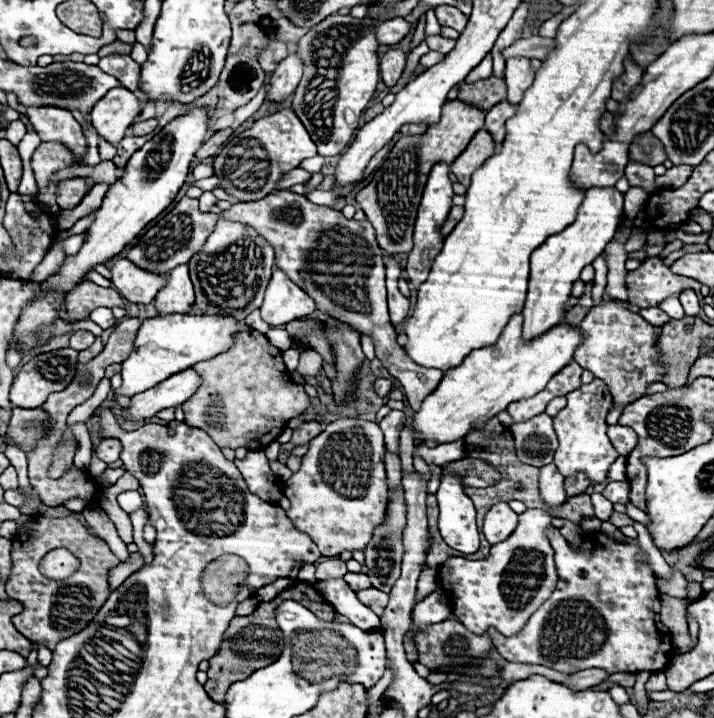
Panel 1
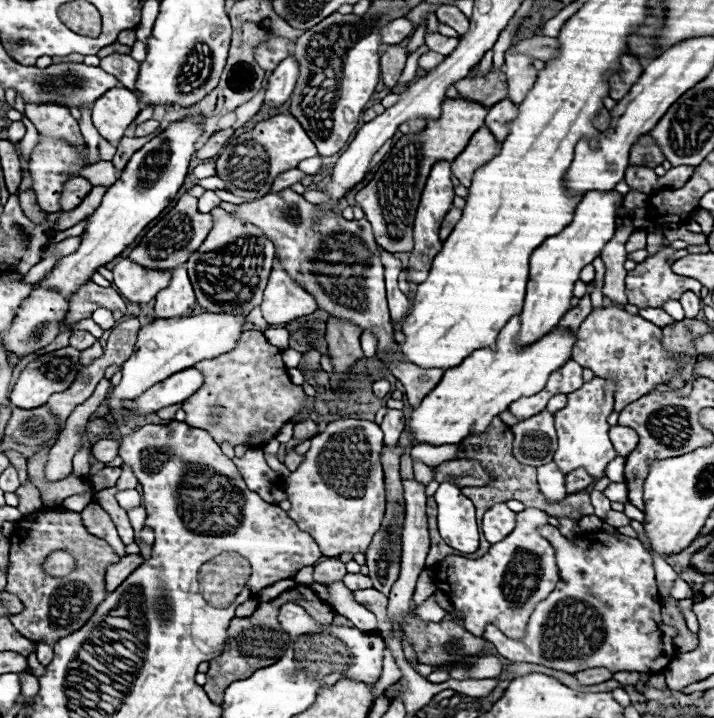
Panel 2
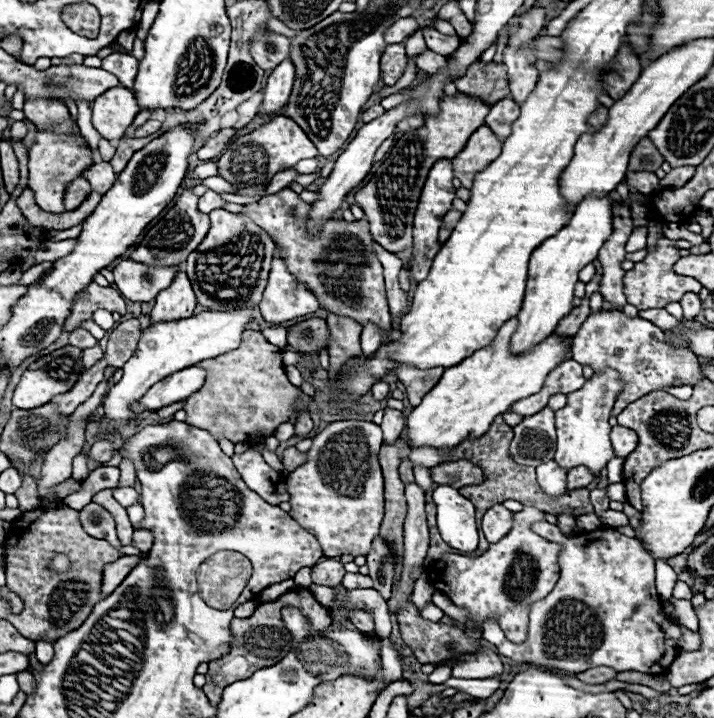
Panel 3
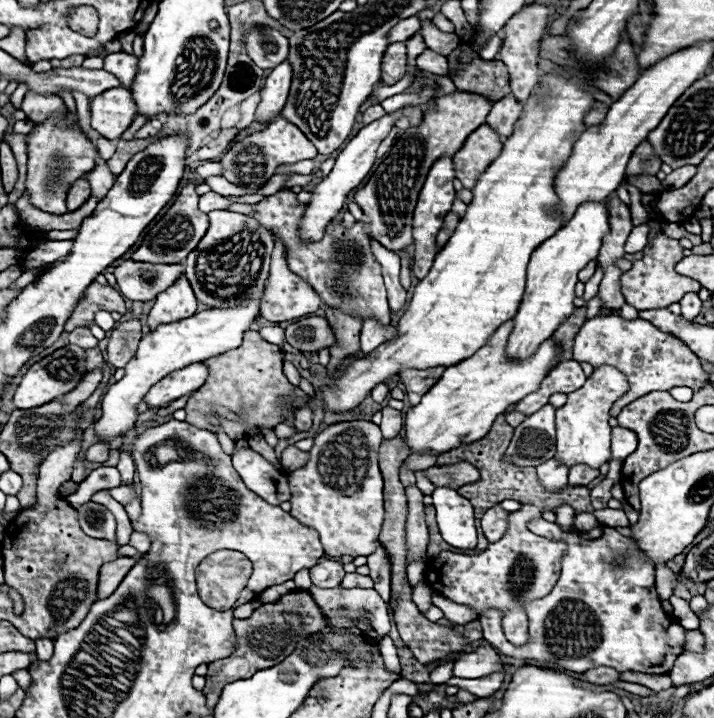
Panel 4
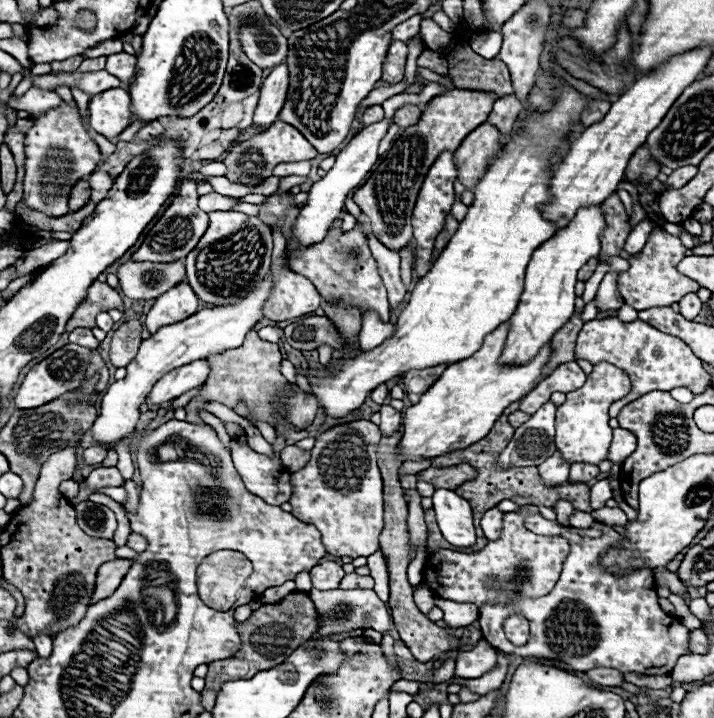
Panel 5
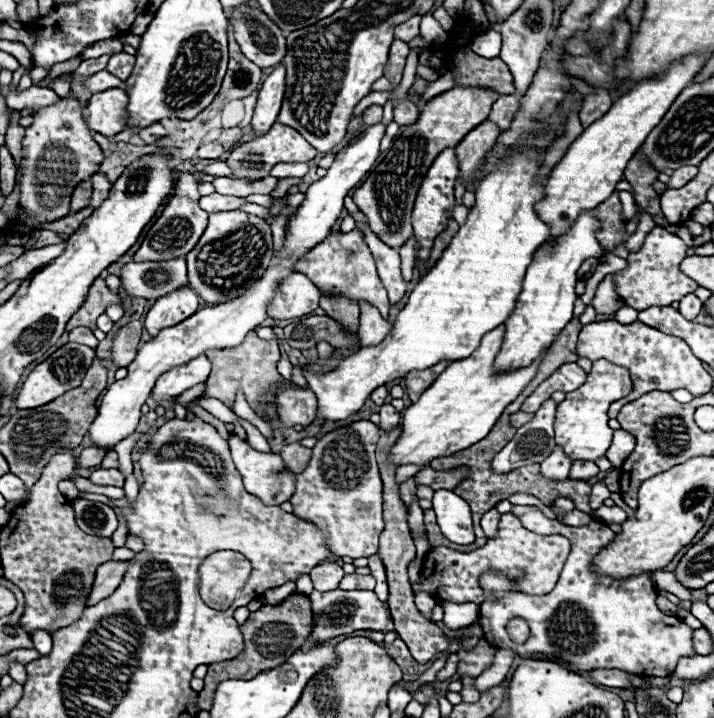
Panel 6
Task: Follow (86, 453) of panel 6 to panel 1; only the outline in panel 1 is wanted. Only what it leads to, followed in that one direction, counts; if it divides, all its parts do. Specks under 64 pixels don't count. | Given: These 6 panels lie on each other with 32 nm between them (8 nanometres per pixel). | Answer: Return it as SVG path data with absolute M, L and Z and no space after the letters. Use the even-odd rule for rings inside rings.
M104 438L100 442L100 448L98 448L98 458L110 464L110 462L116 462L120 458L120 452L122 452L122 442L120 440Z

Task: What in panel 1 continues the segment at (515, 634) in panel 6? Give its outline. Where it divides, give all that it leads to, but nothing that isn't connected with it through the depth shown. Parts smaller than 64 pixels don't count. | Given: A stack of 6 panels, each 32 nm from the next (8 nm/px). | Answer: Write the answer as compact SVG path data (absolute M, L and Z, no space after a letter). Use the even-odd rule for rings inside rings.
M554 464L540 468L540 496L542 496L546 508L528 508L526 512L522 512L516 532L508 540L494 544L490 548L488 558L466 560L460 556L450 556L438 568L438 582L444 588L444 592L448 592L454 616L474 634L482 634L488 630L488 626L494 626L500 634L514 636L516 632L520 632L520 628L524 628L524 624L528 622L532 612L536 612L556 590L558 574L556 574L556 566L554 566L554 548L546 536L546 530L554 528L552 526L554 516L550 514L550 508L562 506L566 500L566 492L564 492L564 476L556 470Z

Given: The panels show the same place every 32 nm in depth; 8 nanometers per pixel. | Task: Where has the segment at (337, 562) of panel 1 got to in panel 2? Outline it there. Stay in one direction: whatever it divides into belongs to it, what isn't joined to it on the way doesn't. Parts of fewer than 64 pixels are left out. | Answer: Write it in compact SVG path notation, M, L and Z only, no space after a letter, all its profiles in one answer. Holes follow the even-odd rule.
M328 558L314 566L314 582L318 584L330 584L342 580L344 574L346 574L346 566L338 558Z

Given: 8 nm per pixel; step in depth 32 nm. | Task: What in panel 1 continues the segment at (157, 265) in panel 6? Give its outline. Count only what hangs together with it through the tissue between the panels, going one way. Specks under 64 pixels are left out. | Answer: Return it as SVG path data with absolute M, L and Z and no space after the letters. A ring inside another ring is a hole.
M120 258L118 262L114 262L110 272L112 272L110 282L120 292L120 296L134 304L150 304L158 288L162 288L166 280L166 276L144 272L142 268L138 268L126 258Z

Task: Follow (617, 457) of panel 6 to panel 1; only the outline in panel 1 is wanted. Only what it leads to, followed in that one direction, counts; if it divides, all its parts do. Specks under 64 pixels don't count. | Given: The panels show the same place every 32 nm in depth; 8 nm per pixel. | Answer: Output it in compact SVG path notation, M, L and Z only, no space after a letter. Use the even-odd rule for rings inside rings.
M620 424L608 428L608 438L610 438L612 446L614 446L622 456L628 456L628 454L634 450L636 440L638 440L638 436L636 436L636 432L634 432L632 428L626 428L626 426L620 426Z

